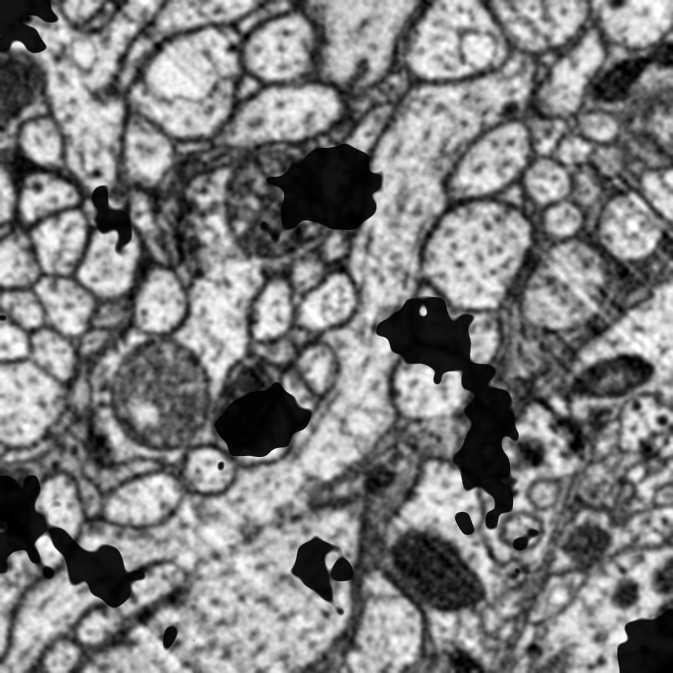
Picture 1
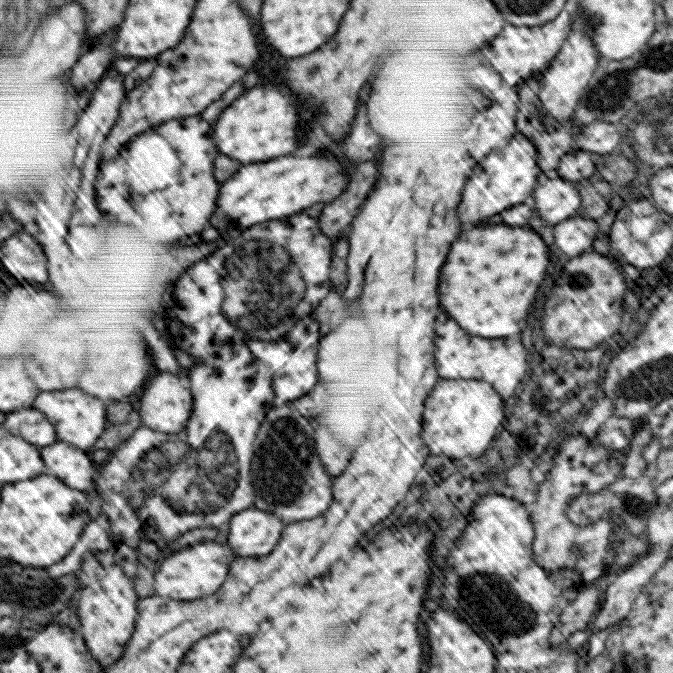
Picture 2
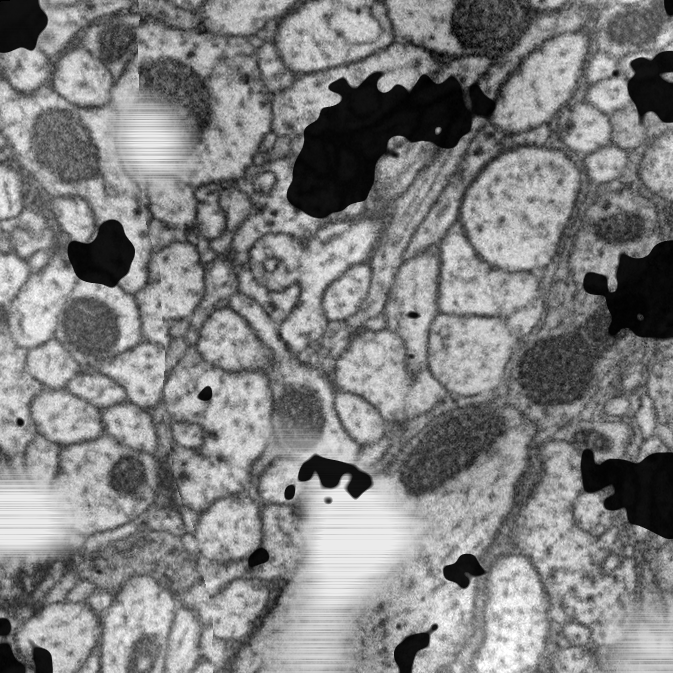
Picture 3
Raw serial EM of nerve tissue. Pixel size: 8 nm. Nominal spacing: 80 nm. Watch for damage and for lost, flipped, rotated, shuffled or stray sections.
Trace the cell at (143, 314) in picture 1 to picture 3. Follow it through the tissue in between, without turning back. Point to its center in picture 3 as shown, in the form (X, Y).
(226, 341)

